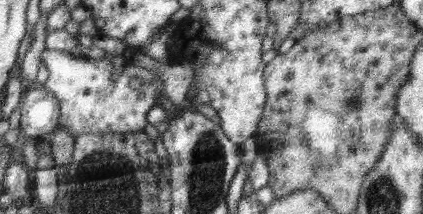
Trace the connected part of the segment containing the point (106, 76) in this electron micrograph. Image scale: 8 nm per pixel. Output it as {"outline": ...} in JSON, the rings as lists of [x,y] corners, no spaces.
{"outline":[[[46,49],[41,54],[49,79],[41,85],[47,92],[59,100],[58,126],[63,126],[73,138],[83,134],[101,134],[101,132],[139,132],[144,130],[147,112],[157,104],[157,98],[163,95],[162,81],[137,63],[128,62],[121,76],[113,82],[112,56],[102,60],[89,56],[82,59],[70,53]]]}

